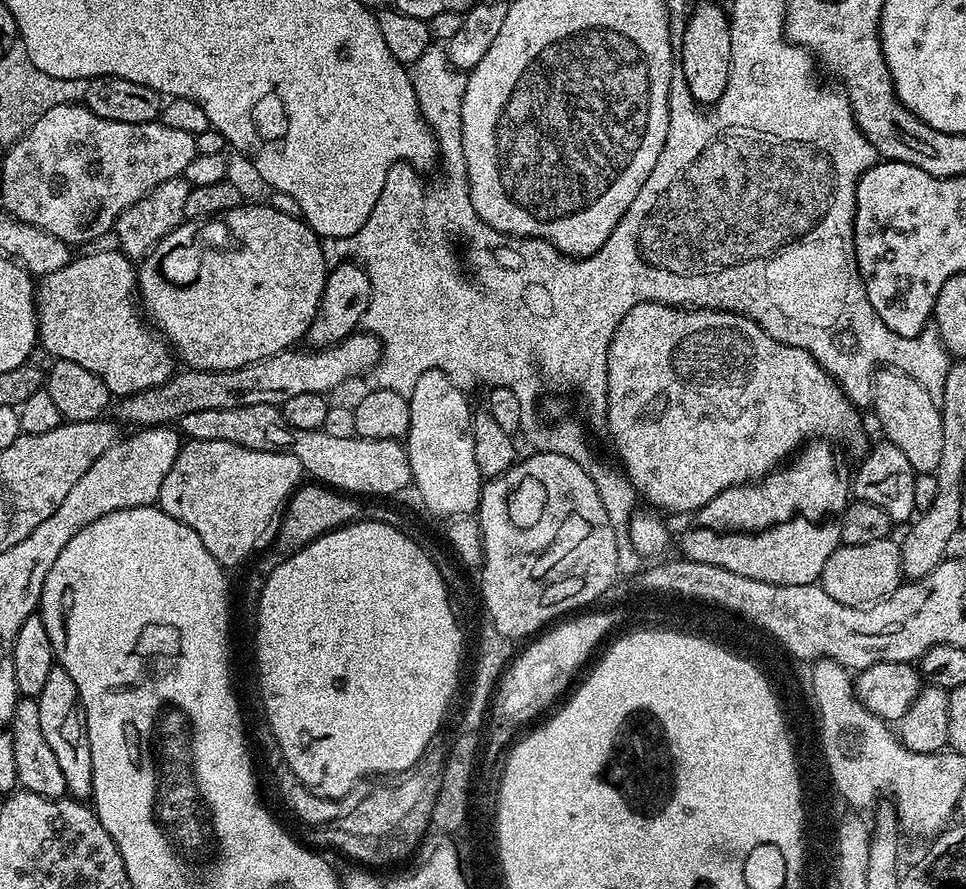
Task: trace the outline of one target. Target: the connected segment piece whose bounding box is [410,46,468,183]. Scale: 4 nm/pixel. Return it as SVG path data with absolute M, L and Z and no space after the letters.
M430 46L418 62L410 66L410 75L414 94L418 98L420 117L425 120L432 133L436 135L436 147L439 159L444 160L443 175L450 182L459 183L464 170L464 151L462 150L462 98L466 94L467 75L461 69L454 68L448 60L443 47Z

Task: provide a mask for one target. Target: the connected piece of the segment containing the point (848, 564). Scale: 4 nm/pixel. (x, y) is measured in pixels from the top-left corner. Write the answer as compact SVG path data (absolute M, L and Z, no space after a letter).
M895 539L866 542L866 546L850 546L841 544L826 558L826 566L822 566L819 585L834 598L834 602L842 602L842 606L866 608L886 599L888 595L902 583L900 570L900 544Z

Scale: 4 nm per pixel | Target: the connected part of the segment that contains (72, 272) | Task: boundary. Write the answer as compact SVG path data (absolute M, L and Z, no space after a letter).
M119 250L92 252L89 256L77 255L62 269L41 275L35 285L39 343L49 356L66 362L78 362L78 366L90 370L90 374L98 374L109 393L116 398L133 396L158 386L174 374L174 356L169 345L142 315L138 303L137 271L137 265Z

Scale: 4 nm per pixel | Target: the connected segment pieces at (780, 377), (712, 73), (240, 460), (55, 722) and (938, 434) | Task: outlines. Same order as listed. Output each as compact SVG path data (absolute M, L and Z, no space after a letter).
M647 300L634 306L634 310L630 310L630 314L626 314L626 318L622 318L622 322L616 327L616 333L608 347L607 408L608 432L612 435L616 456L624 467L623 475L643 499L645 496L653 504L649 504L653 509L665 508L668 512L699 512L728 488L763 479L769 472L781 467L801 445L813 438L835 442L837 445L860 444L864 440L864 432L860 429L860 416L856 413L859 412L857 405L848 399L836 379L806 350L770 338L770 334L766 334L766 330L762 330L762 326L755 324L749 316L737 312L723 312L721 308L673 306L662 304L658 300Z
M699 4L691 9L688 24L684 27L682 46L678 49L678 71L686 78L697 105L711 106L722 98L730 78L732 29L725 9L723 12L716 4Z
M188 440L181 447L178 458L174 458L170 474L162 478L158 507L170 514L170 518L190 526L190 530L194 530L194 534L202 538L202 546L206 546L206 550L214 554L218 563L223 564L225 569L232 570L235 564L242 563L255 550L256 543L267 532L269 535L289 496L301 483L300 476L302 477L300 459L291 452L246 450L242 446L234 446L234 442Z
M54 666L50 670L50 678L46 678L46 687L38 698L38 714L42 721L42 734L54 758L58 758L58 767L62 770L62 778L66 780L67 795L81 802L87 801L92 794L90 738L84 725L78 686L64 668Z
M881 367L872 377L870 408L880 419L883 439L906 454L912 469L918 474L935 473L938 458L942 458L942 418L939 403L926 394L922 385L902 371Z

